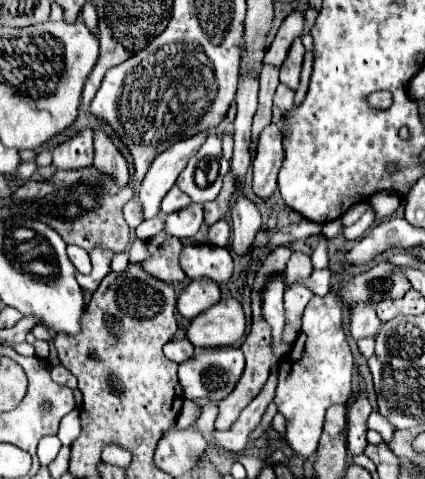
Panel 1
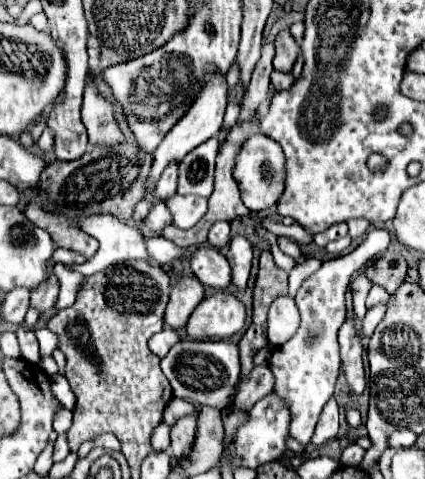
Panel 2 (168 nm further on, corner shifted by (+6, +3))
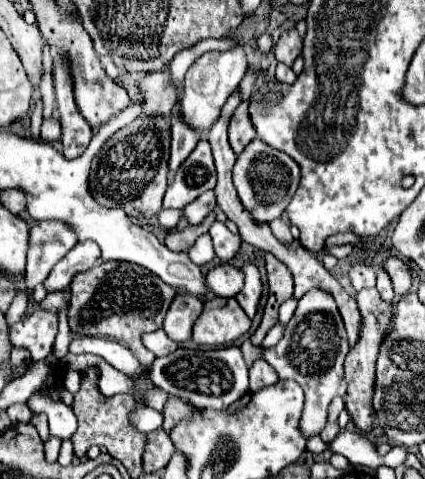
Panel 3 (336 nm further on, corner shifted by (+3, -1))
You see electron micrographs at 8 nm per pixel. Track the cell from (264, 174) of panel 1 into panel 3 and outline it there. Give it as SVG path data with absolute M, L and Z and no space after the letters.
M253 139L243 153L237 155L237 163L233 167L233 185L243 207L253 215L253 219L259 223L271 223L273 219L281 217L293 199L293 193L299 185L299 165L287 153L265 145L261 139Z

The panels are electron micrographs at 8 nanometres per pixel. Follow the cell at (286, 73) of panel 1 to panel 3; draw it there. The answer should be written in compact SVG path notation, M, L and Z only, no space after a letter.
M289 29L289 31L281 33L279 41L275 43L275 59L279 63L285 63L287 67L291 67L293 61L301 55L301 47L303 47L301 37L297 35L295 29Z

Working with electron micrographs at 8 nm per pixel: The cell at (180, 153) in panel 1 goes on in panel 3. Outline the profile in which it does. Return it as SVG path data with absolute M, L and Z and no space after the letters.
M243 47L231 51L209 51L203 53L187 71L183 83L183 99L181 99L181 119L195 131L207 133L213 127L213 121L219 119L221 107L229 99L229 95L237 89L239 81L245 77L247 61Z

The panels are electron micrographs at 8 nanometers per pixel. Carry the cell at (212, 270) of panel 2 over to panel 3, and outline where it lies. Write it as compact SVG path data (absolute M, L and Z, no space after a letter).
M231 263L213 265L207 271L205 279L207 279L209 291L213 291L217 297L235 297L243 285L241 269L231 265Z

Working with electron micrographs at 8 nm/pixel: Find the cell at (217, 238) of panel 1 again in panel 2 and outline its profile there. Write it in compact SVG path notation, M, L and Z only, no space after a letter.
M218 221L212 225L208 233L208 243L216 249L224 249L230 243L230 223L228 221Z

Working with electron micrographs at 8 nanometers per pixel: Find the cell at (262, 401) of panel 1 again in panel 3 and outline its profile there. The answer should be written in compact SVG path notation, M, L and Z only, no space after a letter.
M263 359L255 361L255 365L249 369L249 391L255 393L259 389L265 389L265 387L273 385L273 381L279 381L275 369Z

